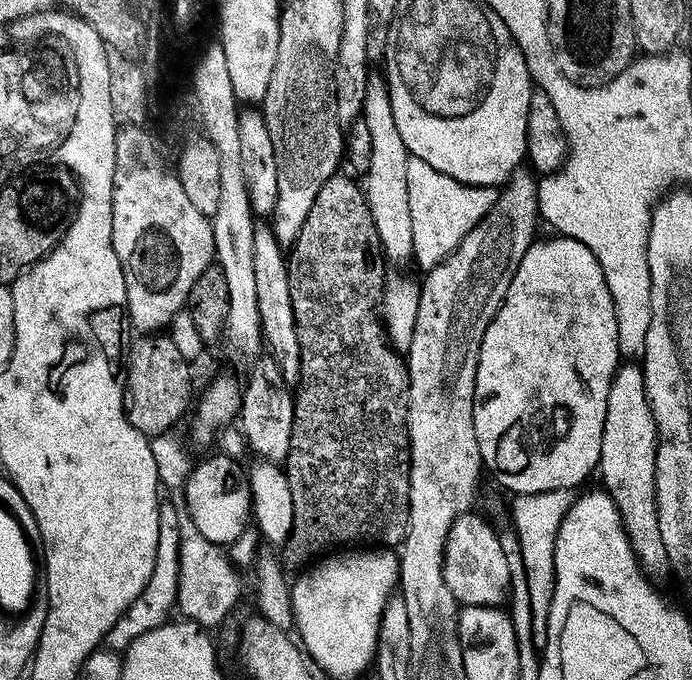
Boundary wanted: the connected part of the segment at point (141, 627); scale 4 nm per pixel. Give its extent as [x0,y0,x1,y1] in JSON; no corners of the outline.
[105,498,180,652]

